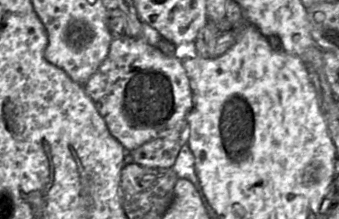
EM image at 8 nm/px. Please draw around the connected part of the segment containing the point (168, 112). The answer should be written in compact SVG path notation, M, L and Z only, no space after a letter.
M114 36L109 53L84 85L108 130L126 152L158 138L179 139L193 106L183 61L163 54L143 37Z

